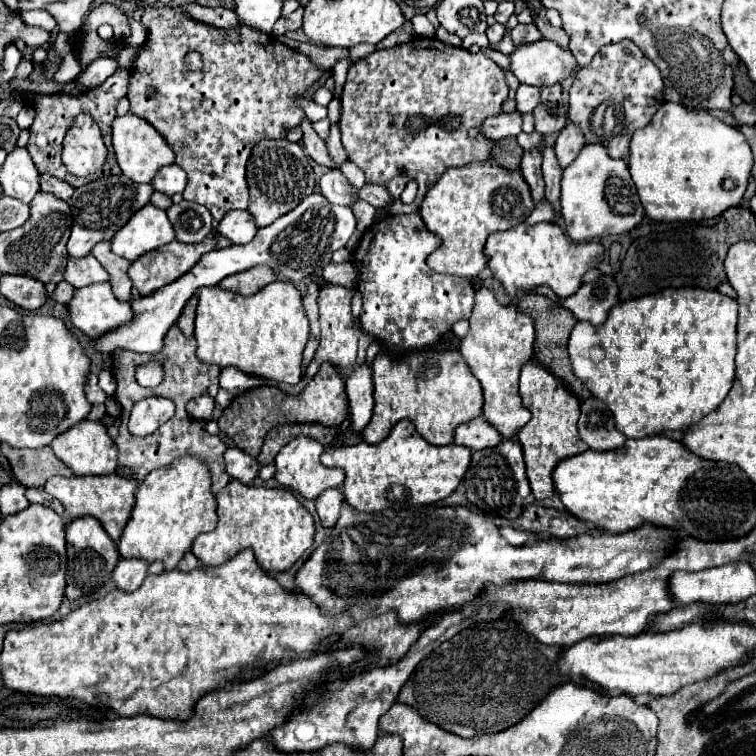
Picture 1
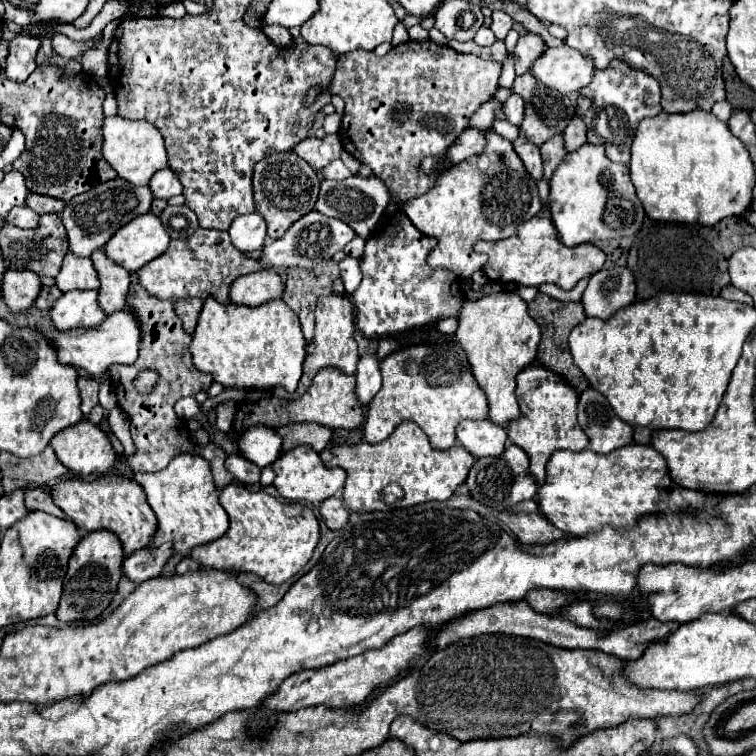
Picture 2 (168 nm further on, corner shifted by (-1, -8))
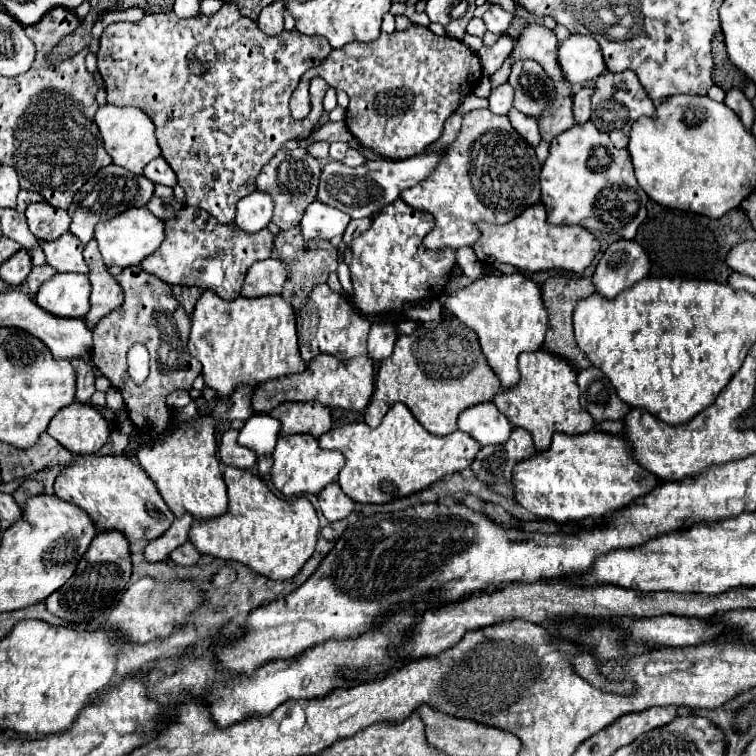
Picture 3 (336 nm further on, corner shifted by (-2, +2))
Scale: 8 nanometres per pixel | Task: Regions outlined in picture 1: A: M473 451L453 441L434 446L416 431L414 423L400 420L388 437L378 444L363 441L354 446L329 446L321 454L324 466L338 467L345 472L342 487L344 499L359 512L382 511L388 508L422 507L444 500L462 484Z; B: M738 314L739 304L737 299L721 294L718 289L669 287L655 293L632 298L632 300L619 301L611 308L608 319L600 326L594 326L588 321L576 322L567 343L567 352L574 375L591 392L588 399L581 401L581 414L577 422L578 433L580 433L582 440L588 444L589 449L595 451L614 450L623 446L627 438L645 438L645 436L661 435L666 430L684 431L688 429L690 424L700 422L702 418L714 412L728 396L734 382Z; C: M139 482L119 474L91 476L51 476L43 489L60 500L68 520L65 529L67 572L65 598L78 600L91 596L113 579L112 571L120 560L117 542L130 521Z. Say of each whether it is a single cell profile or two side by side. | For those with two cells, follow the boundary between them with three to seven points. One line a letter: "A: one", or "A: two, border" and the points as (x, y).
A: one
B: two, border (591, 395), (598, 397), (608, 407), (614, 418), (615, 426), (627, 437)
C: two, border (68, 521), (81, 515), (91, 515), (116, 543)

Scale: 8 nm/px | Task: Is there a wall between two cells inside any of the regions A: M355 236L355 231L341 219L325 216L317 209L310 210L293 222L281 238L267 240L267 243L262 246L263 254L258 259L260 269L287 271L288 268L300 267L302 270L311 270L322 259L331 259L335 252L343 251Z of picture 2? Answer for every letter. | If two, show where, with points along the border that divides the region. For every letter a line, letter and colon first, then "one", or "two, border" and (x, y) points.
A: one

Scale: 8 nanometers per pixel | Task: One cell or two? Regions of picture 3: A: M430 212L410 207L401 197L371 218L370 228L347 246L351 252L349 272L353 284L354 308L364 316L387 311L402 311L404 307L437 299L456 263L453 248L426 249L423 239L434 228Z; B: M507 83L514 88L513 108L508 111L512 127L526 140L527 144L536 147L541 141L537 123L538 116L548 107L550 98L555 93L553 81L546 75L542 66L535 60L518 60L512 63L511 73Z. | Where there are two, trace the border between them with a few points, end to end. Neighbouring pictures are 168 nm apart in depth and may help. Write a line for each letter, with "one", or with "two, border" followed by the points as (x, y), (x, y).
A: one
B: two, border (513, 107), (525, 113), (536, 119)

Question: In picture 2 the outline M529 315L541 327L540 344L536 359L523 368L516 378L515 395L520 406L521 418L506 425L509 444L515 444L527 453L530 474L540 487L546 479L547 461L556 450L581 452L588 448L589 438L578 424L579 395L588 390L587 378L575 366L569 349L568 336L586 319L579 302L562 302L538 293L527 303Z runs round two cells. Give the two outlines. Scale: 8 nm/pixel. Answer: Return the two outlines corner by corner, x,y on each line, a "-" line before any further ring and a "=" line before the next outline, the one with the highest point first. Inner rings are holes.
538,293
534,300
527,303
527,308
531,318
536,320
541,327
540,344
535,360
545,368
552,370
558,377
563,378
563,381
572,386
578,392
578,395
581,395
582,392
588,390
589,384
581,370
575,366
568,343
570,332
586,319
581,301
562,302
549,297
547,294
=
534,360
523,368
516,378
515,395
520,406
521,418
506,425
509,444
515,444
527,453
530,474
540,487
546,479
547,461
556,450
581,452
588,448
589,438
578,424
579,395
549,368

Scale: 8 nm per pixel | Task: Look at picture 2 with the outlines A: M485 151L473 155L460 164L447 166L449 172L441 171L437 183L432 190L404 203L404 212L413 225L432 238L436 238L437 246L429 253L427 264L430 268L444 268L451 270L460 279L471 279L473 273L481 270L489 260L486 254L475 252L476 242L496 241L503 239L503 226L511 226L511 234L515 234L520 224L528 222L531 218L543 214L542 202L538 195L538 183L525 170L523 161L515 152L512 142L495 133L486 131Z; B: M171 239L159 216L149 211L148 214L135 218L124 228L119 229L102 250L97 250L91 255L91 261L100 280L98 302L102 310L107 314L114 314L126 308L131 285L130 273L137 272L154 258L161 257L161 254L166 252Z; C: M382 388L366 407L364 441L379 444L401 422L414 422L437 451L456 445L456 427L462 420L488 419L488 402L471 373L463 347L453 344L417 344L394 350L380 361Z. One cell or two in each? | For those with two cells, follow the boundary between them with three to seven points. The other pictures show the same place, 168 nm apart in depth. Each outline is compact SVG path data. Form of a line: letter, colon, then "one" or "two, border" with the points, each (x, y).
A: one
B: two, border (103, 249), (109, 257), (118, 265), (124, 267), (129, 273)
C: one

